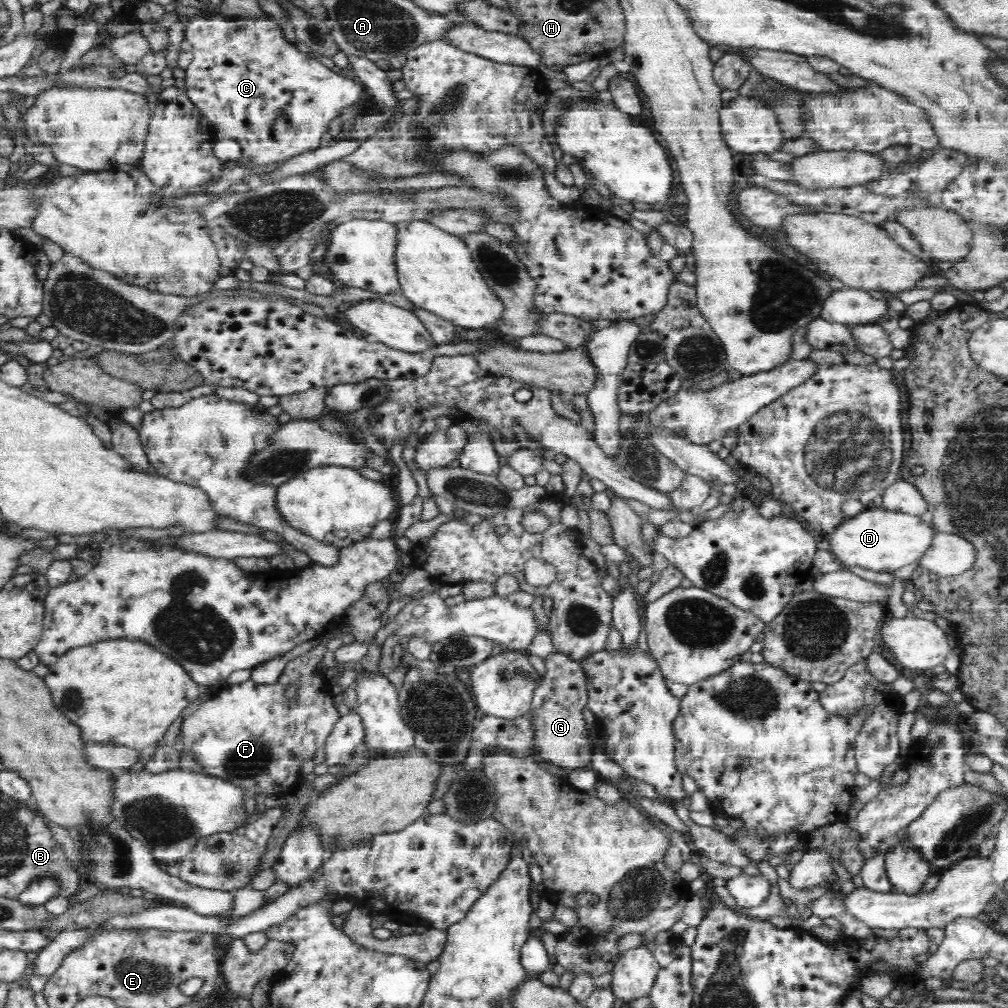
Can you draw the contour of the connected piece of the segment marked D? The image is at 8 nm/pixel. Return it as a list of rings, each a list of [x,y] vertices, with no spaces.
[[[872,506],[865,508],[855,517],[848,518],[845,525],[831,536],[827,546],[846,568],[852,564],[859,564],[864,568],[892,573],[902,566],[920,560],[933,545],[937,534],[933,523],[922,521],[920,514]]]

